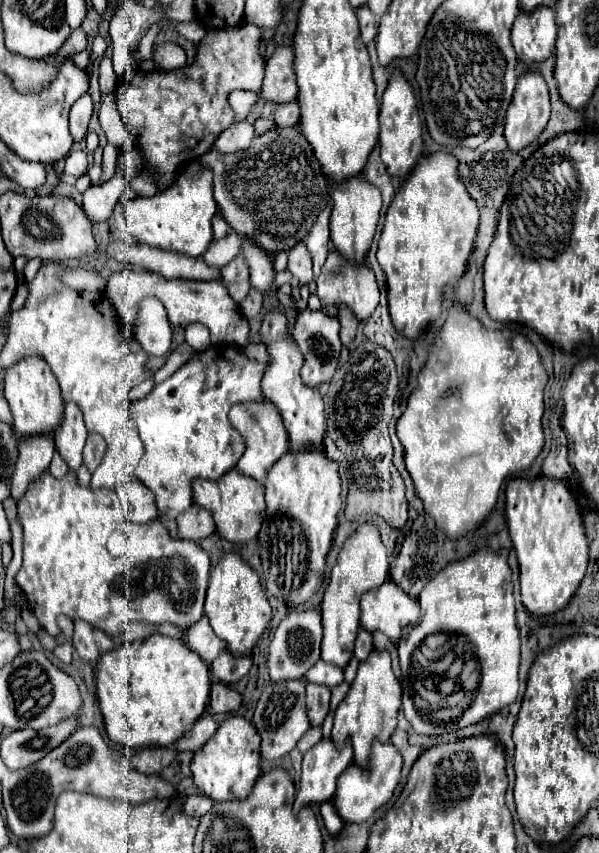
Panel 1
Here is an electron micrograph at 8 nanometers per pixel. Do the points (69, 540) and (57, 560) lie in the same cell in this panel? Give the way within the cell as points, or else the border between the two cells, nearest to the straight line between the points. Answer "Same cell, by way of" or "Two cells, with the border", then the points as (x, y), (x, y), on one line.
Same cell, by way of (62, 550)

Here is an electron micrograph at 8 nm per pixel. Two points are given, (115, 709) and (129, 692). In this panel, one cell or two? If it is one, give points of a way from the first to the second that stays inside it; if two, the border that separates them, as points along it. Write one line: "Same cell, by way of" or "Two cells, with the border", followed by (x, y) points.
Same cell, by way of (122, 702)

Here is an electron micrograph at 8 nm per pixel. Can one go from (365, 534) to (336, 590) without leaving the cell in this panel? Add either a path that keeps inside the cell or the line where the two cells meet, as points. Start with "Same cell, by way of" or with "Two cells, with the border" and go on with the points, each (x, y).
Same cell, by way of (342, 575), (335, 585)

